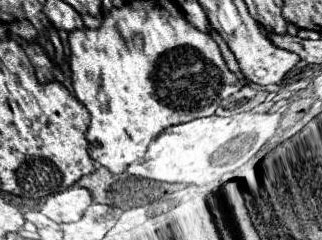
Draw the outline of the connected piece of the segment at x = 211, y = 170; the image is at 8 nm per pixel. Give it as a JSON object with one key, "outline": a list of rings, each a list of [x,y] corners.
{"outline":[[[236,113],[230,117],[200,117],[188,123],[172,125],[150,141],[142,159],[128,165],[128,173],[154,181],[182,183],[182,185],[208,185],[224,173],[236,171],[252,159],[260,147],[276,133],[280,113]]]}

